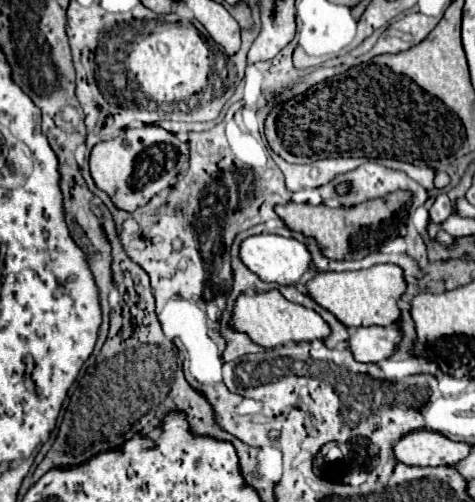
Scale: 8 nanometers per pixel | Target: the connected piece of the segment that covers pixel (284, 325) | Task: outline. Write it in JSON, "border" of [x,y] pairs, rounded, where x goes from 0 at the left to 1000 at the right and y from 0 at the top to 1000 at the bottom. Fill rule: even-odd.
{"border":[[[573,576],[560,584],[509,584],[501,588],[493,604],[493,624],[484,631],[484,651],[493,659],[518,663],[531,683],[547,691],[585,691],[602,683],[627,683],[627,679],[657,679],[657,675],[686,675],[695,667],[695,651],[686,639],[657,616],[644,616],[636,608],[602,600],[589,580]]]}

